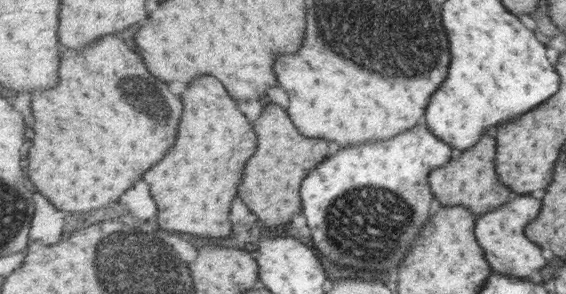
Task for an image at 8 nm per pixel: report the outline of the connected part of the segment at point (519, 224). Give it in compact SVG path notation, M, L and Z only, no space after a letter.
M527 194L512 199L506 205L502 205L490 213L477 217L478 242L484 249L487 261L494 272L522 278L529 277L531 269L543 269L547 265L548 262L543 257L541 246L533 243L531 239L527 239L527 235L525 235L525 229L539 215L539 211L541 211L541 201L535 197L529 197Z

